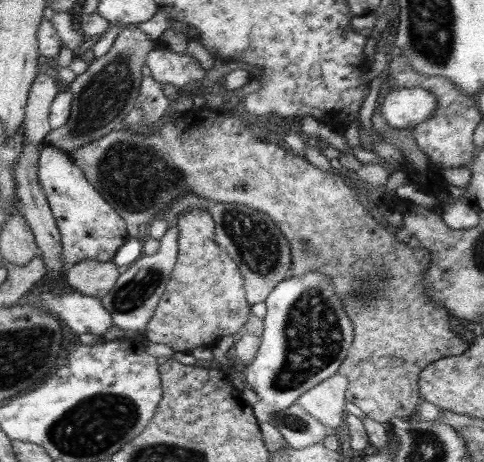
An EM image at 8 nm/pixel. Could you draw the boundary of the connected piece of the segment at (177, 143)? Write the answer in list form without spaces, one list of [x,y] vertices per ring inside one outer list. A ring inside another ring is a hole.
[[[193,107],[188,111],[181,113],[180,119],[176,122],[176,125],[170,124],[170,120],[158,129],[157,133],[133,133],[128,130],[127,126],[119,131],[110,131],[105,136],[101,136],[95,141],[85,143],[81,147],[77,147],[73,153],[71,153],[72,159],[77,167],[81,167],[83,176],[89,181],[90,185],[95,187],[95,190],[101,194],[101,197],[105,199],[111,207],[125,220],[126,230],[131,238],[136,238],[139,235],[139,227],[141,225],[149,225],[154,219],[159,217],[159,211],[164,211],[164,208],[170,205],[171,201],[185,191],[201,196],[211,202],[217,203],[239,203],[239,205],[246,205],[251,209],[257,209],[265,215],[269,215],[275,222],[275,225],[281,229],[281,233],[285,235],[291,249],[291,261],[293,275],[305,275],[309,271],[319,271],[319,273],[325,273],[331,287],[335,289],[335,293],[339,295],[339,299],[343,301],[343,309],[345,313],[349,315],[351,323],[353,323],[353,331],[355,331],[355,337],[353,337],[353,345],[349,349],[349,355],[342,361],[339,366],[338,373],[344,375],[349,383],[345,393],[346,399],[354,403],[365,413],[365,415],[375,419],[379,423],[385,423],[392,419],[411,417],[416,407],[421,402],[419,393],[419,375],[421,371],[425,369],[430,363],[437,361],[438,359],[447,356],[456,356],[462,354],[467,348],[467,344],[460,342],[457,338],[451,336],[451,329],[449,324],[449,312],[443,308],[443,306],[437,306],[431,298],[429,298],[429,292],[427,292],[427,284],[425,284],[425,269],[429,267],[431,263],[431,254],[429,250],[421,247],[409,247],[405,242],[399,242],[395,233],[391,233],[382,226],[377,219],[369,212],[369,209],[361,203],[357,198],[356,191],[353,191],[350,185],[347,185],[346,181],[340,177],[335,171],[329,171],[329,169],[321,169],[319,166],[313,164],[310,160],[301,158],[297,154],[288,150],[288,148],[277,137],[267,137],[267,139],[261,139],[261,137],[255,137],[251,131],[247,131],[247,126],[244,125],[241,118],[235,115],[227,115],[221,113],[209,107],[196,108]]]

